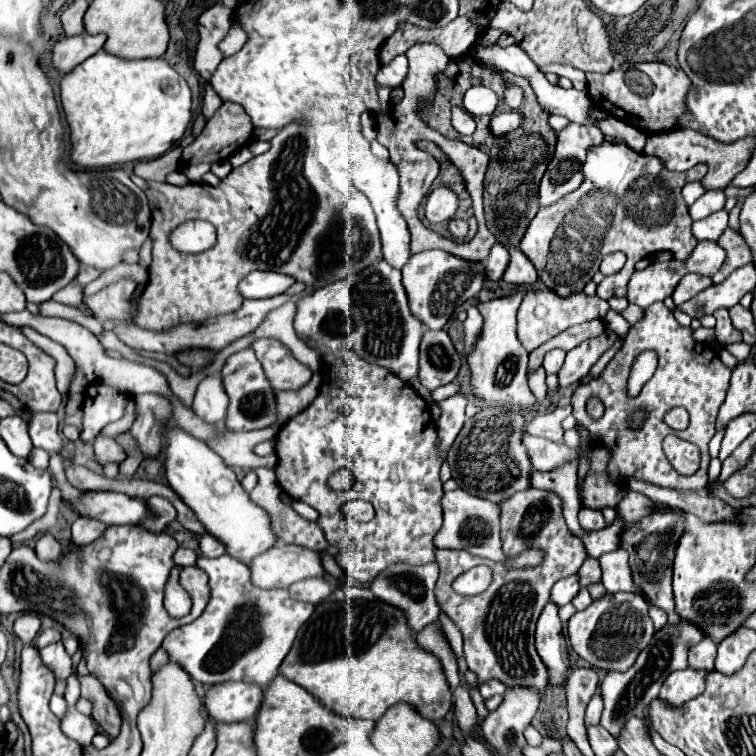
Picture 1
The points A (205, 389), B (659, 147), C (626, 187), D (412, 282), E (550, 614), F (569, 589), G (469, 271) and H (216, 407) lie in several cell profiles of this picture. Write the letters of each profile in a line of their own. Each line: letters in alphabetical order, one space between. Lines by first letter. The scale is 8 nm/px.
A H
B
C
D G
E
F

